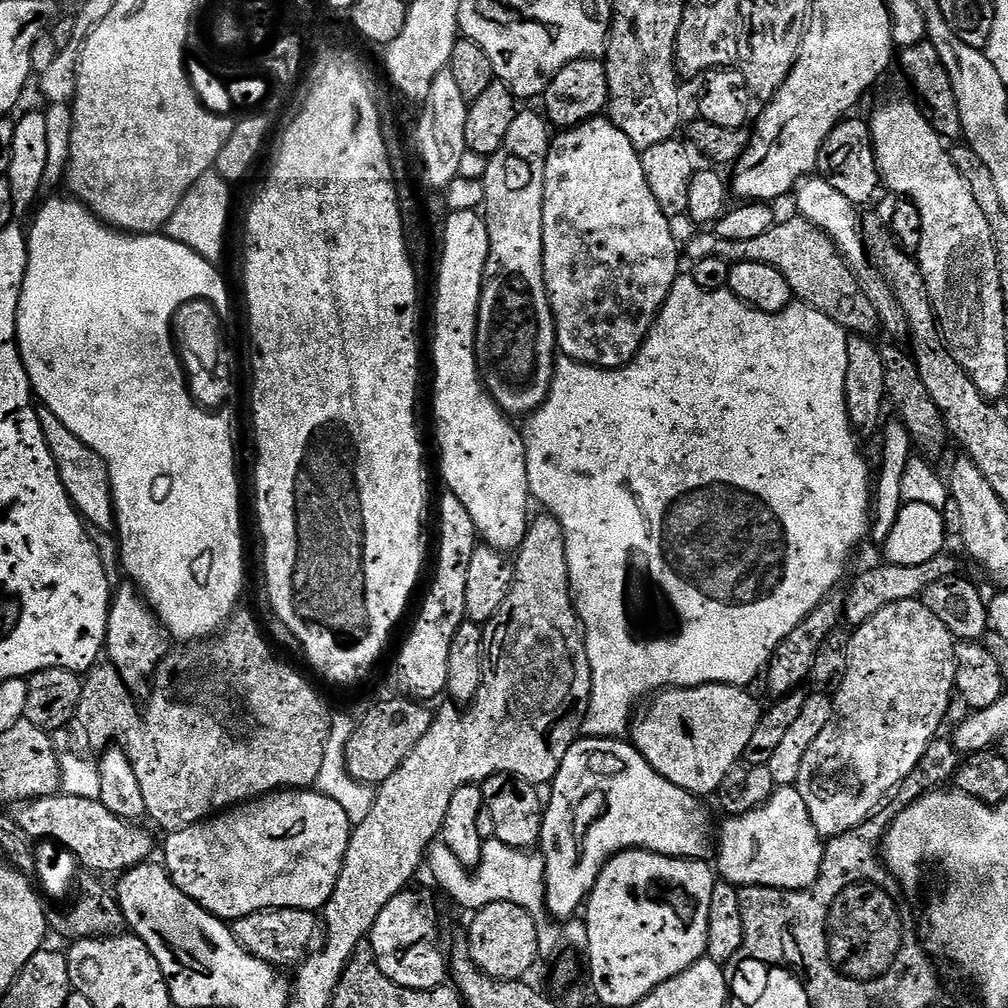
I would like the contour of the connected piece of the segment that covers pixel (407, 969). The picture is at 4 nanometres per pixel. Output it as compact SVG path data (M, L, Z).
M412 891L399 892L384 907L382 914L378 914L378 922L374 922L370 933L370 952L390 982L403 988L429 992L445 983L450 964L446 952L440 949L440 924L436 921L435 902L420 892Z

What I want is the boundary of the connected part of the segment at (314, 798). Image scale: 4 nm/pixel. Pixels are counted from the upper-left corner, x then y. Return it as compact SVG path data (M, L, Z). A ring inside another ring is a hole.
M319 790L270 792L267 796L258 796L210 816L194 826L167 833L163 837L162 863L168 869L172 884L178 886L182 894L225 922L255 912L267 912L269 908L301 908L316 912L327 904L338 882L353 827L350 818L346 818L346 810Z

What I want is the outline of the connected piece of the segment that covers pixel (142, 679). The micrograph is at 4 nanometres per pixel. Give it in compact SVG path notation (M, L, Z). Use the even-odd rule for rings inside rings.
M131 582L121 583L113 593L112 605L108 611L104 652L107 663L112 664L114 670L118 670L122 682L129 686L144 683L147 685L173 648L174 641L169 636L166 626L144 599L139 587Z

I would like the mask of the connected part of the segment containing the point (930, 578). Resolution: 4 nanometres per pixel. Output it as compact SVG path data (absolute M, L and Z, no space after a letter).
M945 550L938 553L930 562L922 562L919 566L898 566L887 562L880 562L877 568L868 568L852 586L846 590L844 598L844 619L845 625L852 624L853 629L860 628L878 610L886 610L886 606L894 606L894 602L906 602L907 600L918 600L924 595L924 591L934 582L942 582L942 578L950 578L961 571L960 564Z

